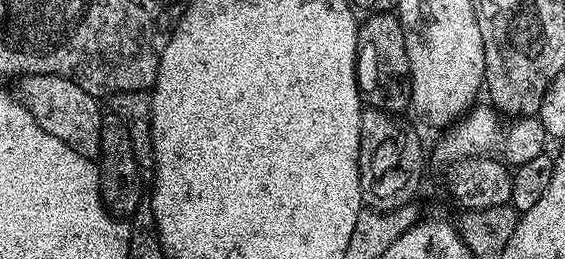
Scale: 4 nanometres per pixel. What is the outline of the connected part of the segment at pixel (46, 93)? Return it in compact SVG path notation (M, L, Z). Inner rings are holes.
M28 74L27 77L18 79L17 97L21 105L35 118L35 123L49 136L57 136L73 152L81 152L81 156L92 160L98 159L101 148L101 120L104 111L99 110L100 99L89 92L80 90L73 80L58 78L52 74Z

